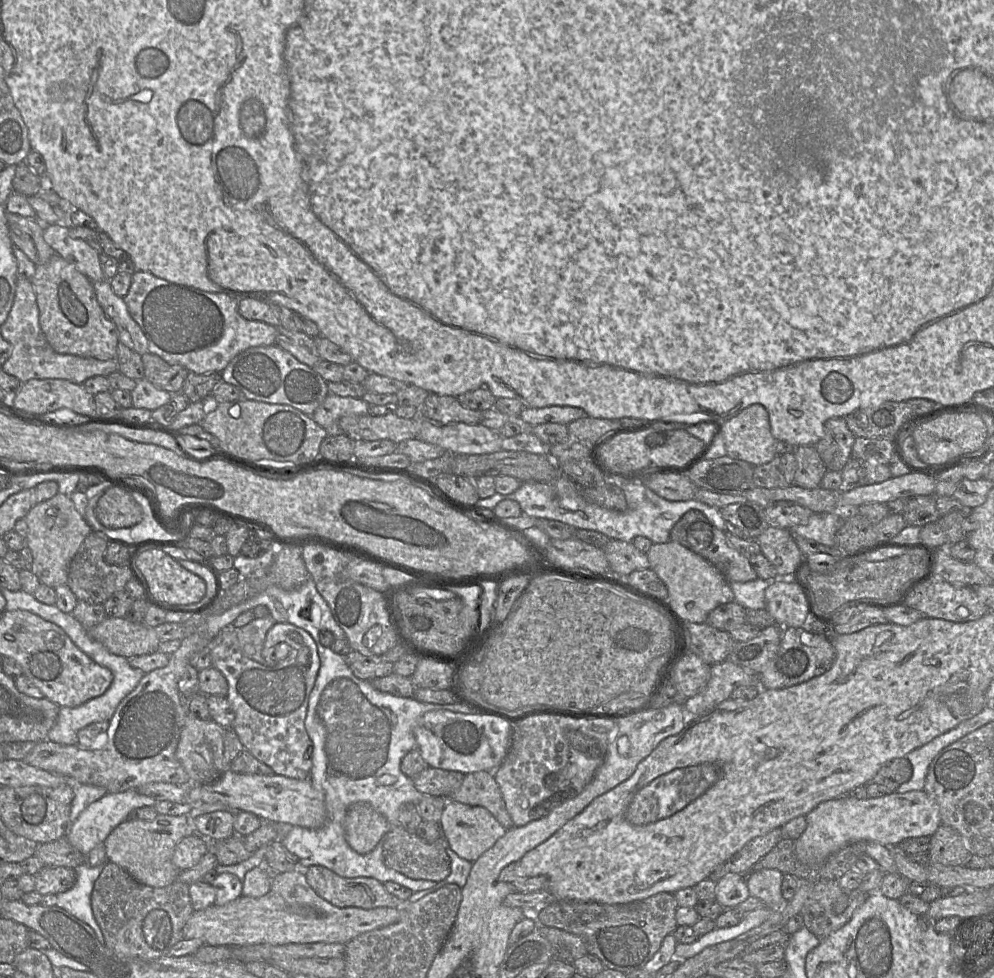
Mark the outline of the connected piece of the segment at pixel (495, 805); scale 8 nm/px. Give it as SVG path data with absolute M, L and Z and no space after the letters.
M489 771L466 774L461 786L449 798L470 806L485 807L507 830L514 827L500 787Z

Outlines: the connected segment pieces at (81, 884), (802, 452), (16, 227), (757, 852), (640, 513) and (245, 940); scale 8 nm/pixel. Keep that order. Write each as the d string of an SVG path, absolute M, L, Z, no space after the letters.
M84 862L76 866L74 868L76 876L74 885L67 891L56 894L55 905L88 924L94 930L99 942L106 945L103 933L91 907L93 886L103 869L103 865L90 866Z
M814 446L795 447L797 470L794 484L806 489L820 486L827 468Z
M7 213L7 224L13 245L22 250L36 265L46 263L53 256L54 250L45 241L37 218Z
M781 828L773 829L765 835L752 839L717 867L709 878L717 881L728 873L737 873L743 876L749 874L754 865L770 852L781 839Z
M522 482L521 486L511 494L504 495L504 500L515 500L520 504L522 512L538 519L561 521L576 529L588 529L601 532L610 539L632 542L637 536L647 537L652 543L670 541L672 527L690 510L698 510L711 521L719 530L725 532L726 521L720 509L709 506L701 501L669 501L654 493L644 483L625 482L617 484L622 490L628 503L624 512L611 510L586 501L580 493L571 494L559 492L553 484L540 482Z
M302 865L302 868L294 871L274 875L269 892L262 897L253 898L241 895L223 906L214 904L204 910L194 911L183 928L183 939L197 938L211 946L284 945L318 942L346 945L364 933L384 928L399 921L400 909L397 907L364 909L332 905L319 896L308 883L306 869L309 866L312 865Z

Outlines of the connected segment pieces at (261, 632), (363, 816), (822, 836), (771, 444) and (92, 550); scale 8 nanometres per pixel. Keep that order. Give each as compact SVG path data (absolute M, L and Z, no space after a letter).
M269 614L263 618L255 618L247 625L236 628L236 636L245 656L265 664L261 656L266 634L276 621Z
M357 802L347 810L344 829L350 847L359 854L366 854L390 830L390 823L370 804Z
M924 790L895 791L866 799L844 795L817 805L806 815L806 821L804 832L795 840L795 854L801 863L812 868L818 868L831 854L849 844L875 841L896 847L908 838L932 837L941 824L939 807Z
M753 404L743 409L739 414L726 421L707 421L714 422L718 426L718 431L722 435L727 456L744 460L753 466L762 465L770 462L776 454L777 439L771 433L768 411L761 404Z
M91 532L71 560L68 568L67 585L78 601L103 604L112 594L124 590L127 582L134 578L134 572L130 566L115 566L105 561L108 545L109 540L103 533Z

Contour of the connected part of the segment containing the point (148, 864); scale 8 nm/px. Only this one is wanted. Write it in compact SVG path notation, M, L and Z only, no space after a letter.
M157 814L153 820L126 819L112 830L103 845L108 861L122 867L142 884L163 887L176 880L180 872L172 862L176 844L194 833L189 816Z

